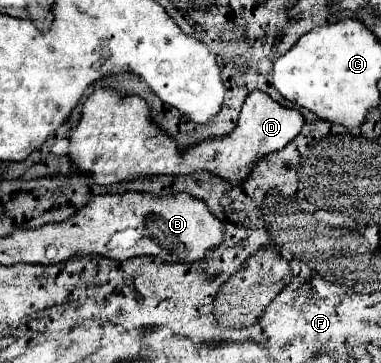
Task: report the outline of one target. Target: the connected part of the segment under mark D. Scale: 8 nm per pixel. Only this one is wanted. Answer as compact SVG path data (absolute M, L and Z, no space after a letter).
M98 87L84 105L82 119L70 135L68 155L78 171L94 175L94 181L100 185L128 181L138 175L188 175L196 169L206 169L236 185L246 179L260 157L280 151L306 123L298 109L280 105L264 91L252 91L242 105L234 131L226 135L226 139L204 139L188 149L180 149L178 143L150 119L150 105L140 95L122 95L116 89Z

